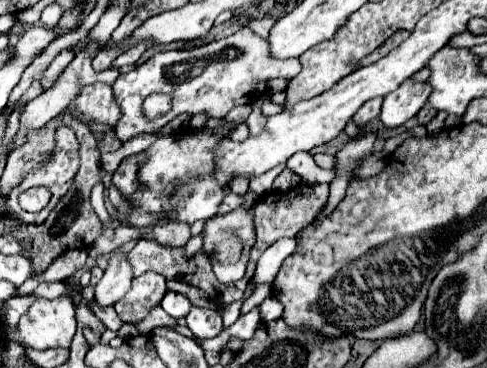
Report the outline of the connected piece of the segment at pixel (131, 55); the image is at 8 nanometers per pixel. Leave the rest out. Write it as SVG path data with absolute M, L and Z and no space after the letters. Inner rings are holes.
M141 40L135 48L127 50L125 54L121 54L121 56L113 62L113 66L119 68L119 66L125 66L125 64L135 64L135 62L141 58L141 54L143 54L149 46L151 46L151 40Z

